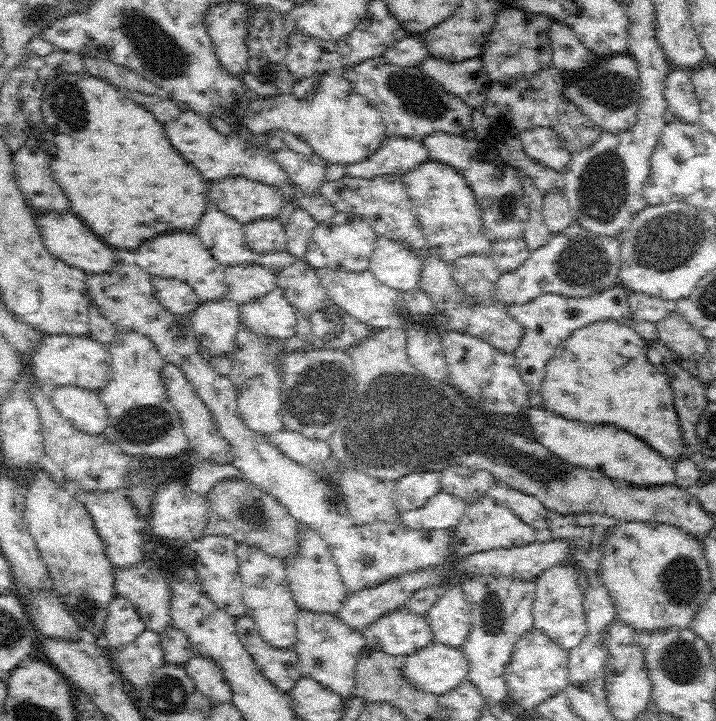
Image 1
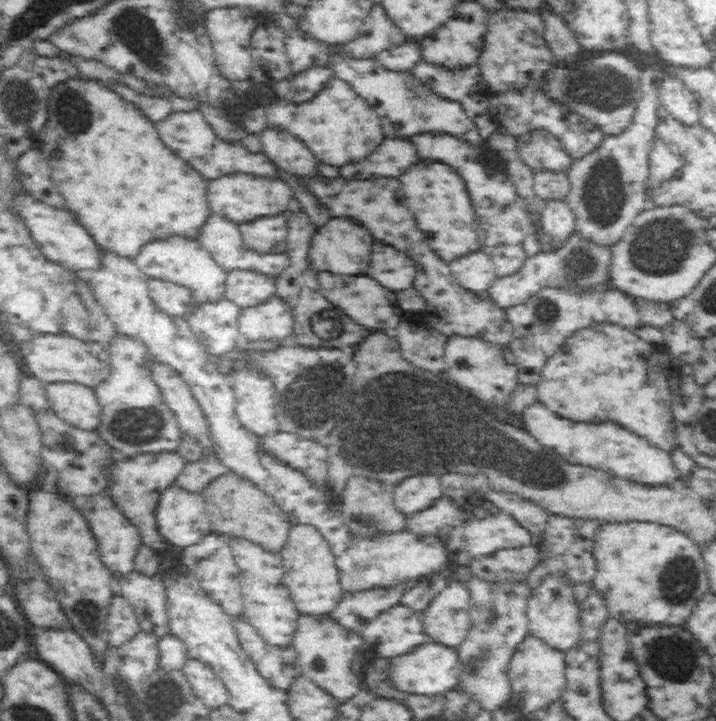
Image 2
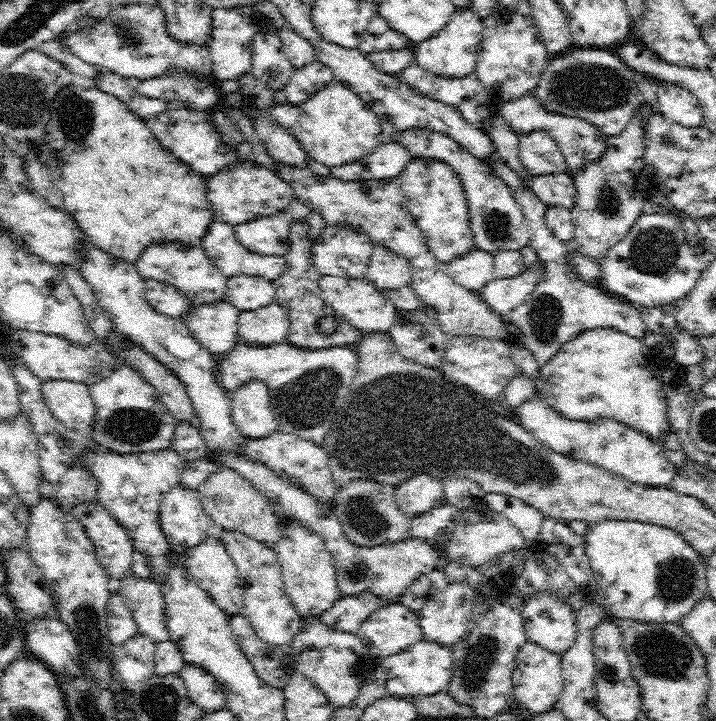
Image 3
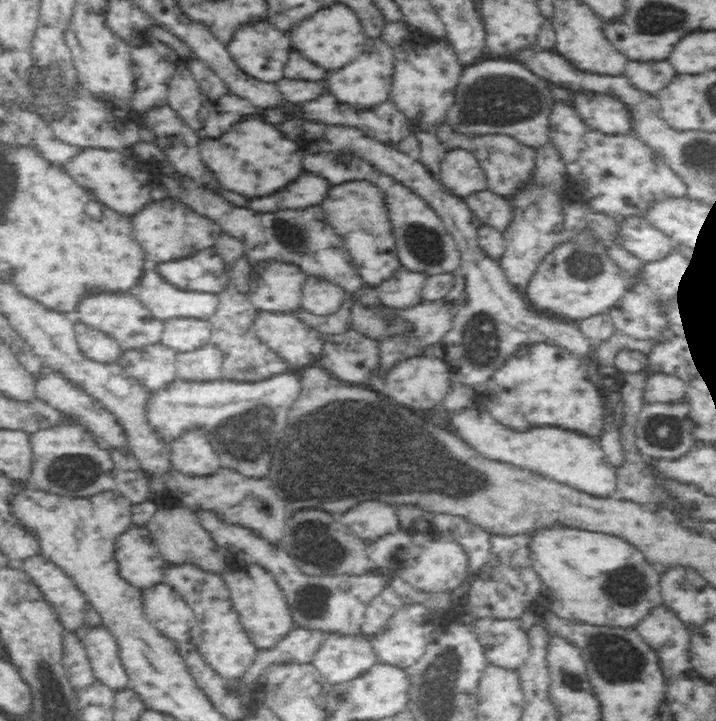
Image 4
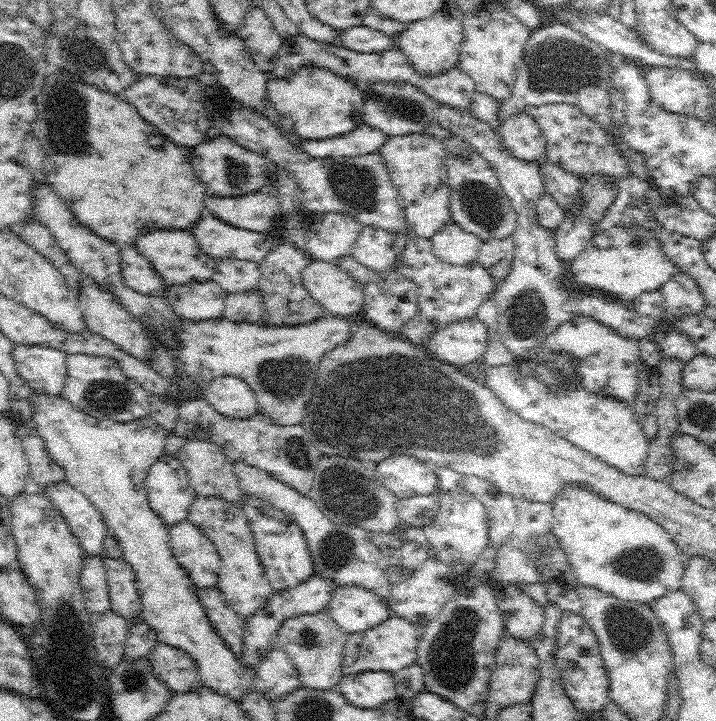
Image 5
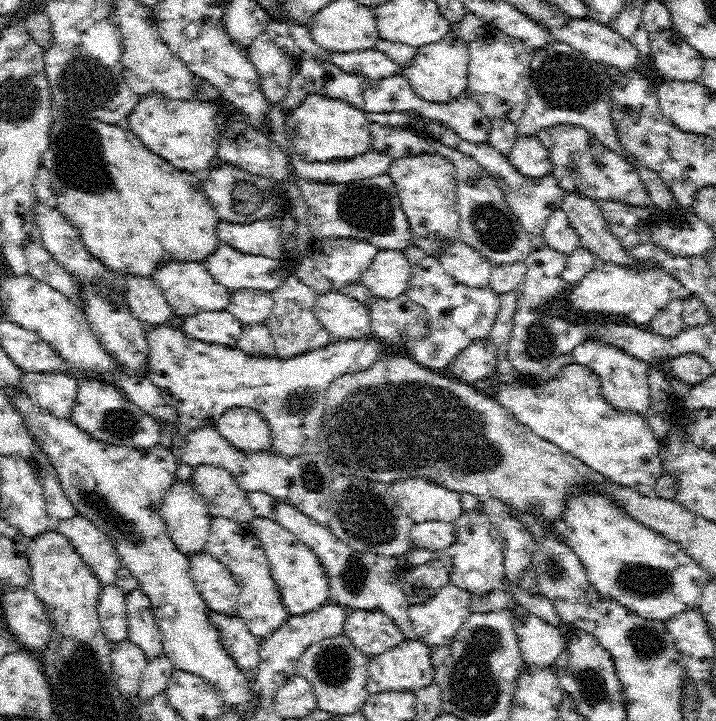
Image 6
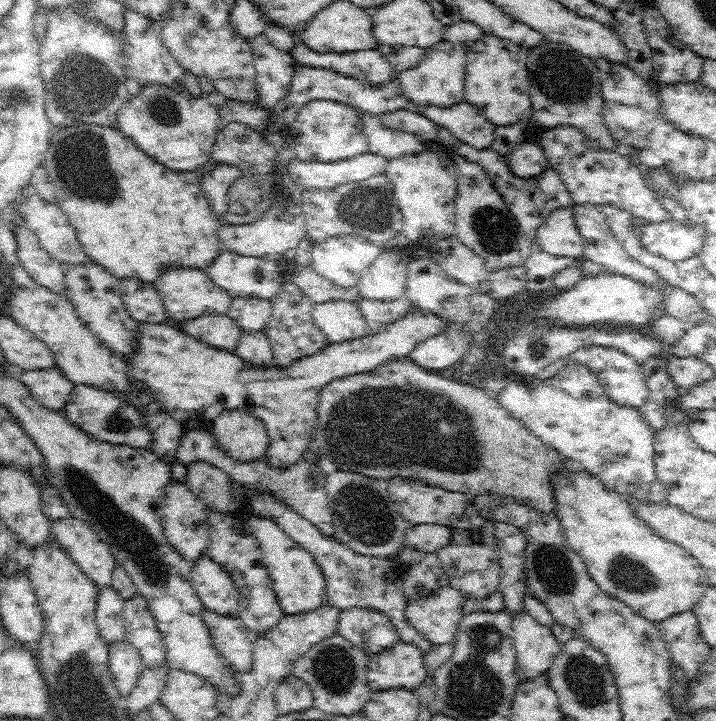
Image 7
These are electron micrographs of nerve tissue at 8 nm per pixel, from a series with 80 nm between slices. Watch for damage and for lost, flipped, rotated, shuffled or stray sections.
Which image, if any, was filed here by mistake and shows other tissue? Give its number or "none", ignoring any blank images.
none

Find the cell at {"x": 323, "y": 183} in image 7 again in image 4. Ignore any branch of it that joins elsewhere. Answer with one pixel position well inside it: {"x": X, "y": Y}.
{"x": 310, "y": 190}

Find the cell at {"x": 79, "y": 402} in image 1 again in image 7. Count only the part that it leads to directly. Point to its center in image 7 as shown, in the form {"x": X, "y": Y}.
{"x": 50, "y": 388}

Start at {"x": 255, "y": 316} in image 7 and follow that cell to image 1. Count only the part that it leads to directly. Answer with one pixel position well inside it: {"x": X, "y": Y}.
{"x": 246, "y": 281}

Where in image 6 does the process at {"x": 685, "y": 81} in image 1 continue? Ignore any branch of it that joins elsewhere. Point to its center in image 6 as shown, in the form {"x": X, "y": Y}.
{"x": 688, "y": 106}

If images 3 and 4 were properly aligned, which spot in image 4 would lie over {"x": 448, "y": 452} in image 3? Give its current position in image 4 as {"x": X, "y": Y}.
{"x": 395, "y": 474}

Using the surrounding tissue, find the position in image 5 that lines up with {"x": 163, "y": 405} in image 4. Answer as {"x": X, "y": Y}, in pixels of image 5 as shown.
{"x": 207, "y": 340}

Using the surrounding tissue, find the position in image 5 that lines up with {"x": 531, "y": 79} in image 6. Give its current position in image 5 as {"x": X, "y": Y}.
{"x": 522, "y": 59}

